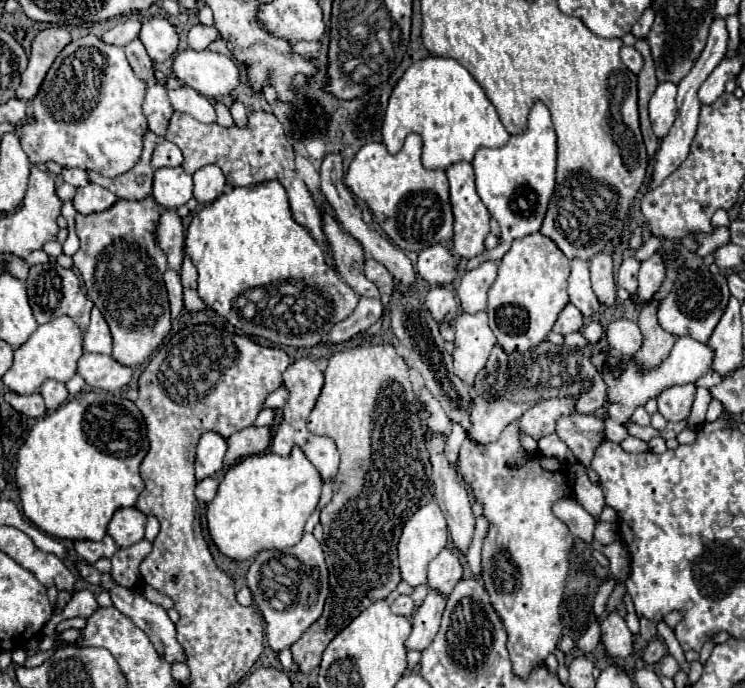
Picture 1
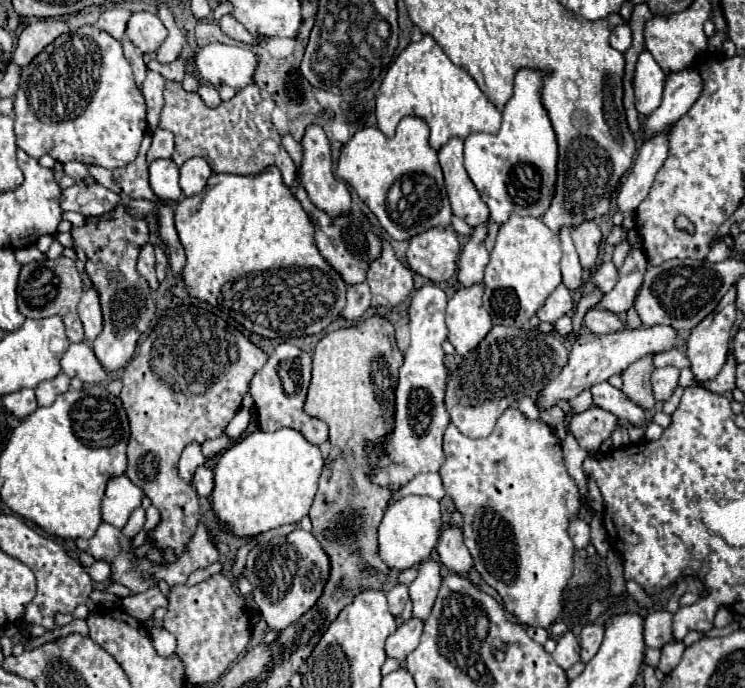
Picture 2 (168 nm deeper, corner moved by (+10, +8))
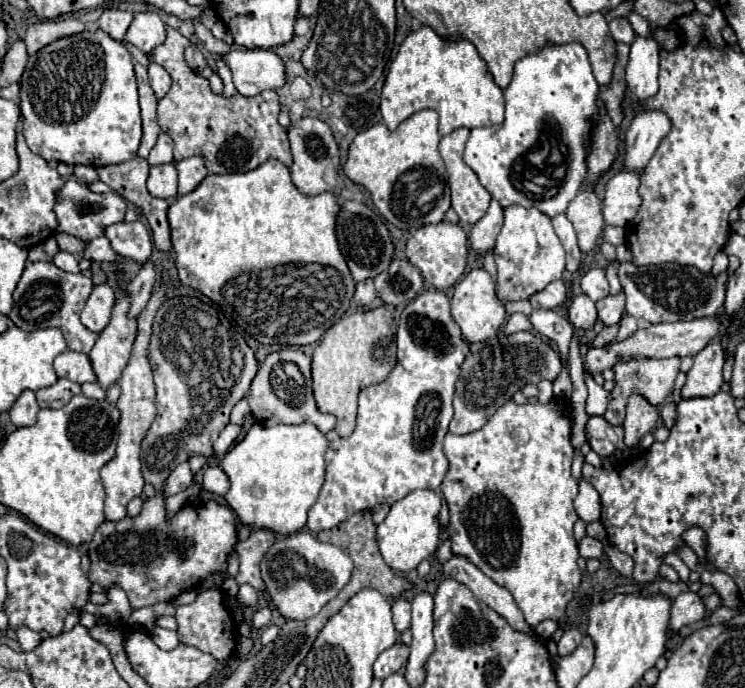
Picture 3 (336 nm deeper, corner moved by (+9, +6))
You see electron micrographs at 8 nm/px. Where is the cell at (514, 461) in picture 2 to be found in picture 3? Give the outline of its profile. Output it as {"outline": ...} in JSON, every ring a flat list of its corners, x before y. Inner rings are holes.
{"outline":[[509,400,481,430,465,436,447,434,443,442,449,472,443,478,441,492,451,514,449,536,453,540,453,554,469,558,485,576,507,588,531,628,547,618,559,620,581,582,577,540,573,536,573,524,579,520,573,508,577,480,571,476,573,446,569,436,571,420,563,416,563,406,557,400,547,406,519,406]]}

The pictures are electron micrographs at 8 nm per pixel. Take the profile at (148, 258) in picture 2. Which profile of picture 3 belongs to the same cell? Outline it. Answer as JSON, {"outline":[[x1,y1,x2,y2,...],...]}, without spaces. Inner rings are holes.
{"outline":[[139,220,129,222,129,224,125,224,125,222,113,224,113,226,105,228,104,234,111,242,111,248,119,256,125,256,139,266,143,266,151,258,151,250,153,250,151,236]]}

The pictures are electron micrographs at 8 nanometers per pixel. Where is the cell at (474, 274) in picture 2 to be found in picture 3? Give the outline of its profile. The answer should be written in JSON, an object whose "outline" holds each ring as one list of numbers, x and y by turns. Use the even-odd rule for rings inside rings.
{"outline":[[491,200,491,206,489,206,487,214,469,232,471,250,477,256,491,250,495,240,497,240,497,234,501,232,501,226,503,226,503,208,495,200]]}

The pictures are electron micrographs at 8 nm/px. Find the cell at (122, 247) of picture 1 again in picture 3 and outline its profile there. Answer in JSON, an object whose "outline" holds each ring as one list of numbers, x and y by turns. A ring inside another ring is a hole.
{"outline":[[123,288,121,296,115,300,111,322,99,334,93,350,89,352,101,388,109,388,111,384,115,384,131,358,137,336,137,318,129,318,129,306,131,298]]}

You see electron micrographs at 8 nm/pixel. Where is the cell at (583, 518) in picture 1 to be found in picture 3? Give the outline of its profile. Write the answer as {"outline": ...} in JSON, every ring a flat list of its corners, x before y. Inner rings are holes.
{"outline":[[583,536,579,542,579,554,583,558,599,558,603,554,603,544,597,538]]}

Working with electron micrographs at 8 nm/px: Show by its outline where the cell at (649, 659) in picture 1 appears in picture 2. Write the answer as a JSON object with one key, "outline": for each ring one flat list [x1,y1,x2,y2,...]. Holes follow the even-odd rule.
{"outline":[[656,610,646,616,644,622,644,640,648,648,662,648,672,642,672,618,674,614,668,610]]}

